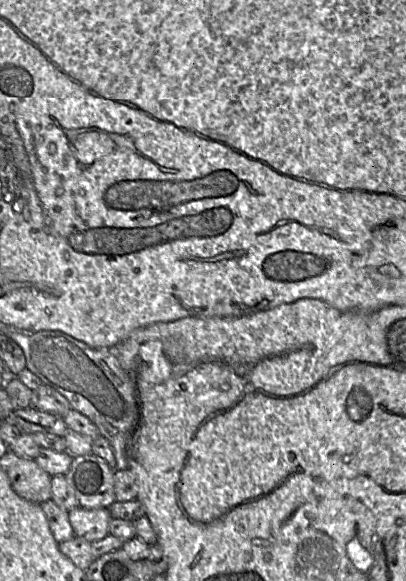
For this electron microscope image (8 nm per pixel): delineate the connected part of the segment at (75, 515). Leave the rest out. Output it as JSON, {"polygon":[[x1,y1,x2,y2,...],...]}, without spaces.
{"polygon":[[78,506,68,511,68,514,76,537,92,542,109,535,112,517,107,508,87,509]]}

